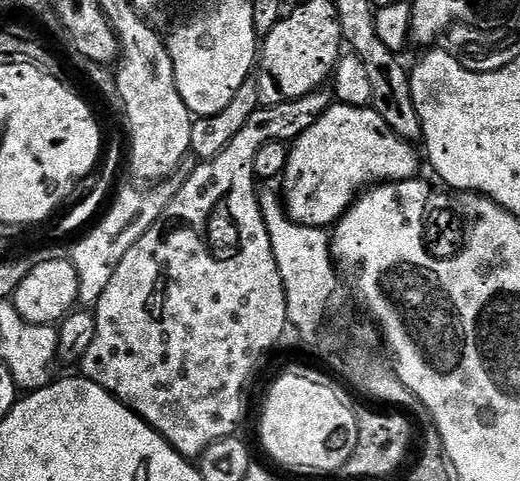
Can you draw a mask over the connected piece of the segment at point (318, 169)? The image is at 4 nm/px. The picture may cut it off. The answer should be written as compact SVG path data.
M338 101L332 102L327 111L321 113L321 117L317 117L317 121L313 121L313 125L309 125L309 129L305 129L305 133L298 135L290 144L287 163L283 166L281 176L281 202L287 215L301 225L330 228L339 222L339 218L368 187L416 178L420 174L421 155L418 150L415 152L411 147L414 146L408 140L387 127L371 105L354 107Z

